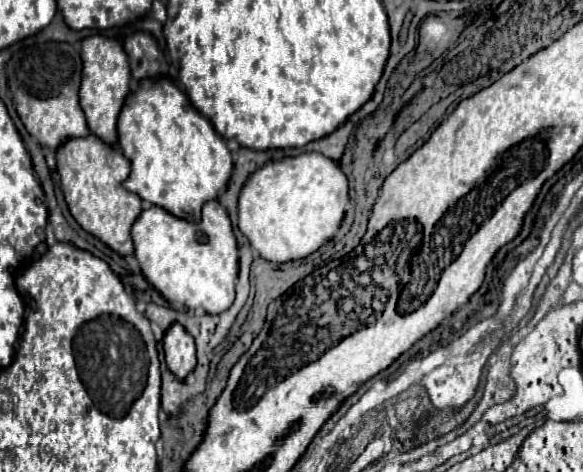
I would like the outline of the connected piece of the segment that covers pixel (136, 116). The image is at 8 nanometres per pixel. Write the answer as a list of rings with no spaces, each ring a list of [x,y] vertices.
[[[166,78],[156,82],[142,80],[140,88],[126,98],[126,104],[118,116],[118,144],[132,166],[124,188],[138,194],[146,204],[160,206],[182,220],[200,220],[202,206],[208,200],[216,200],[228,188],[234,170],[234,160],[224,138],[216,134],[206,116],[196,112],[186,94]]]

